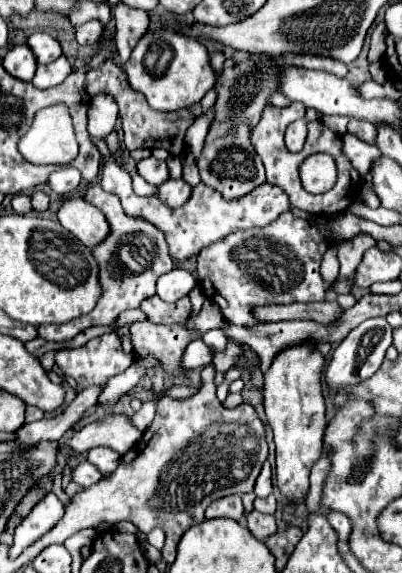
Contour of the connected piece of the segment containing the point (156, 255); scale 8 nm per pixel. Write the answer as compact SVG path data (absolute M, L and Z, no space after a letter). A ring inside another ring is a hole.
M93 183L93 185L89 185L89 189L85 193L85 201L89 201L91 205L95 205L97 209L103 211L103 215L107 217L109 229L111 229L109 235L99 245L93 247L93 257L95 257L95 261L99 265L101 297L97 299L95 309L91 313L87 313L87 315L75 317L75 319L65 321L65 323L41 325L39 327L39 337L43 337L45 341L55 341L55 343L71 341L79 331L83 331L87 327L115 323L117 317L123 311L137 309L143 299L155 295L157 277L173 269L173 259L169 255L169 247L167 247L165 237L163 237L163 231L159 231L147 219L127 215L115 193L107 193L107 191L103 191L103 187L99 183ZM119 261L121 261L121 267L123 267L121 269L123 281L119 281Z

